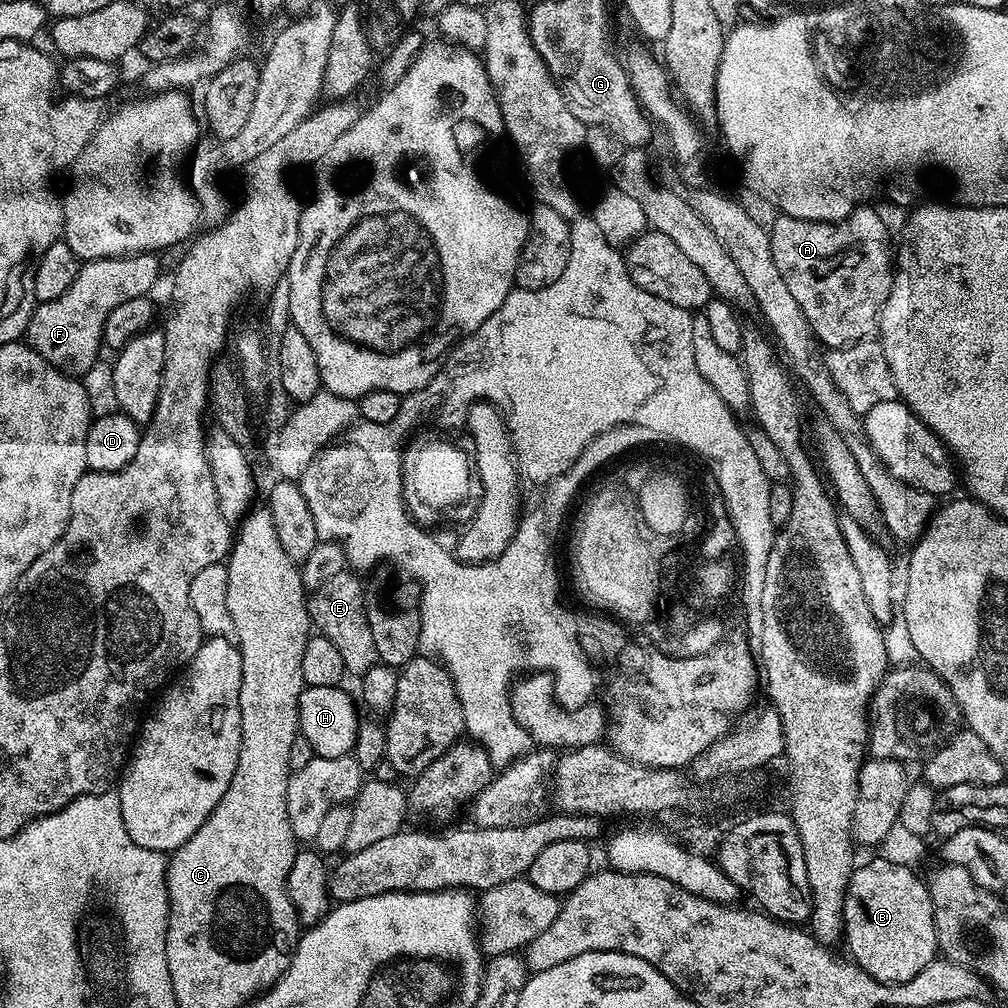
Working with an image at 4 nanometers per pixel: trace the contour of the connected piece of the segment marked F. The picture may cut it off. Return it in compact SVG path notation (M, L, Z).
M138 252L131 256L111 256L110 258L102 258L101 260L90 260L81 263L78 274L74 278L74 282L70 282L69 288L66 290L66 294L62 294L58 298L54 298L50 302L39 302L32 310L32 317L28 323L28 330L26 333L26 342L33 348L38 354L42 354L42 358L46 358L48 362L60 369L68 376L74 376L82 378L86 374L86 370L90 370L90 366L94 366L97 360L101 359L102 345L104 344L104 327L106 326L106 318L110 318L111 312L114 310L114 306L122 306L122 302L130 302L130 298L138 298L139 296L147 296L153 290L152 287L156 284L156 279L160 276L160 264L156 261L157 257L150 252Z

